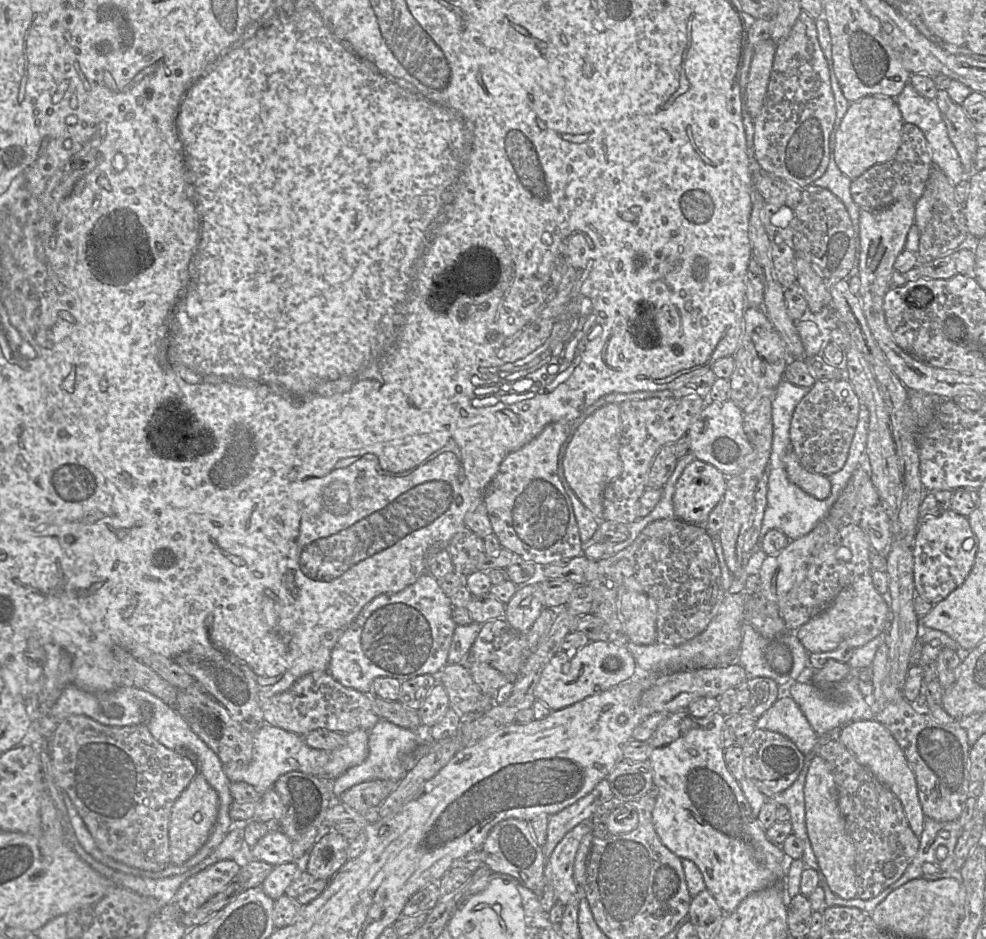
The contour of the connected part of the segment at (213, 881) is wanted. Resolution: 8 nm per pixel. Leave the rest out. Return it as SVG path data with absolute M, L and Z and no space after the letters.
M229 859L206 867L181 884L173 903L182 913L196 910L231 883L240 868L235 861Z

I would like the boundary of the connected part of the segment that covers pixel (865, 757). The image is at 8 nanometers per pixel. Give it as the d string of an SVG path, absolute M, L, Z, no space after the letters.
M875 719L857 721L843 727L838 740L901 801L911 829L920 837L926 816L919 799L916 777L903 750L888 729Z

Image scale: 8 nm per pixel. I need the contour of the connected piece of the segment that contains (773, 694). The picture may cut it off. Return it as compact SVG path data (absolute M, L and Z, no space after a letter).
M751 678L719 698L718 711L724 716L761 717L779 698L778 684L770 678Z

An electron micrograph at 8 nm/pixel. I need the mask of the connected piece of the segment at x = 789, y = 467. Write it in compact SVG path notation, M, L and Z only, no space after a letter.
M791 440L790 449L784 456L784 467L789 480L812 497L823 500L830 495L831 483L828 476L806 470L796 456Z

